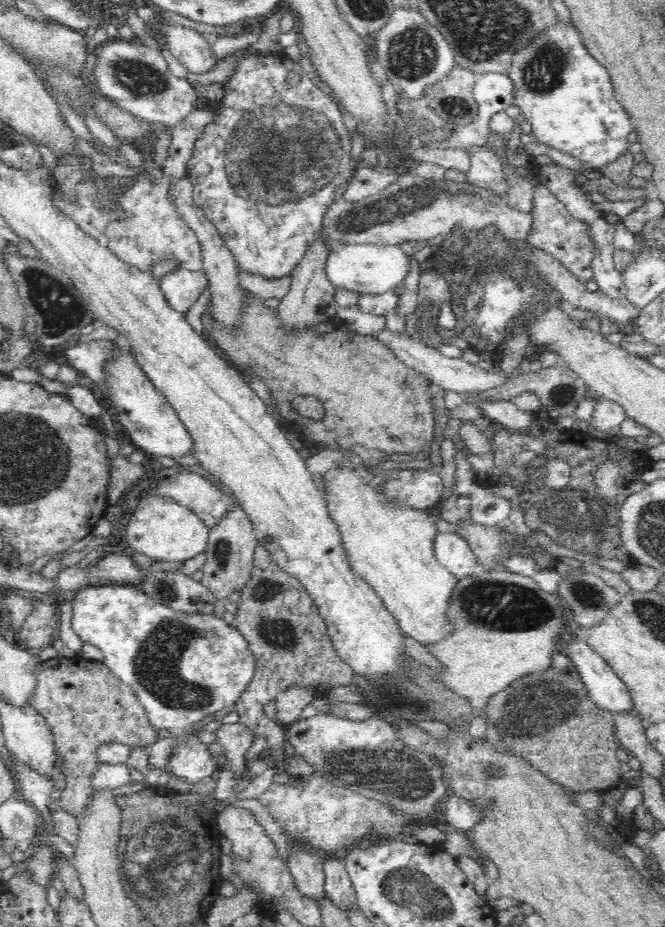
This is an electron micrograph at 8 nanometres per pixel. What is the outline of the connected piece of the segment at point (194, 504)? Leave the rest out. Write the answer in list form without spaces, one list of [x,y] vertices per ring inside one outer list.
[[[176,472],[166,484],[154,486],[154,493],[170,495],[176,501],[190,507],[208,528],[218,524],[233,507],[230,494],[215,487],[209,480],[193,472]]]

